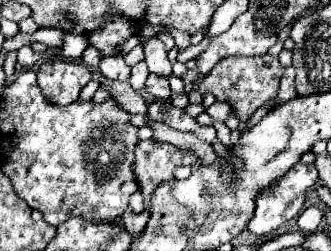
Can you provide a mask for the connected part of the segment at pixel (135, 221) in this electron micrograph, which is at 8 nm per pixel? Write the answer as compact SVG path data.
M130 207L122 214L121 224L123 228L129 232L129 234L139 234L149 218L149 212L141 212L141 214L135 214L131 211Z

